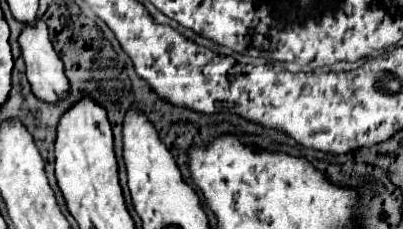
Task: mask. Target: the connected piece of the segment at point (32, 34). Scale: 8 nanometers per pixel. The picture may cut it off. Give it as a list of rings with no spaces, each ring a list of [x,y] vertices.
[[[39,18],[35,26],[23,28],[19,34],[21,56],[27,64],[27,80],[33,94],[45,102],[57,102],[67,94],[67,76],[63,72],[63,62],[55,54],[47,24]]]

